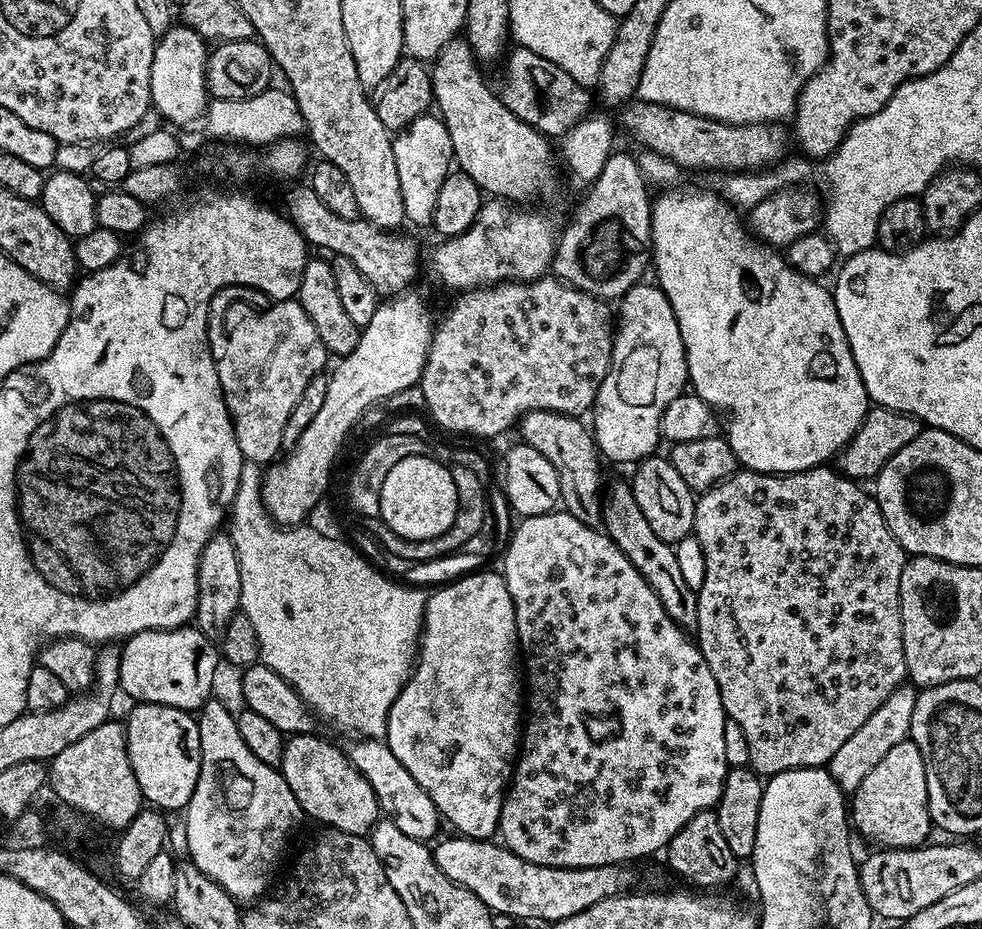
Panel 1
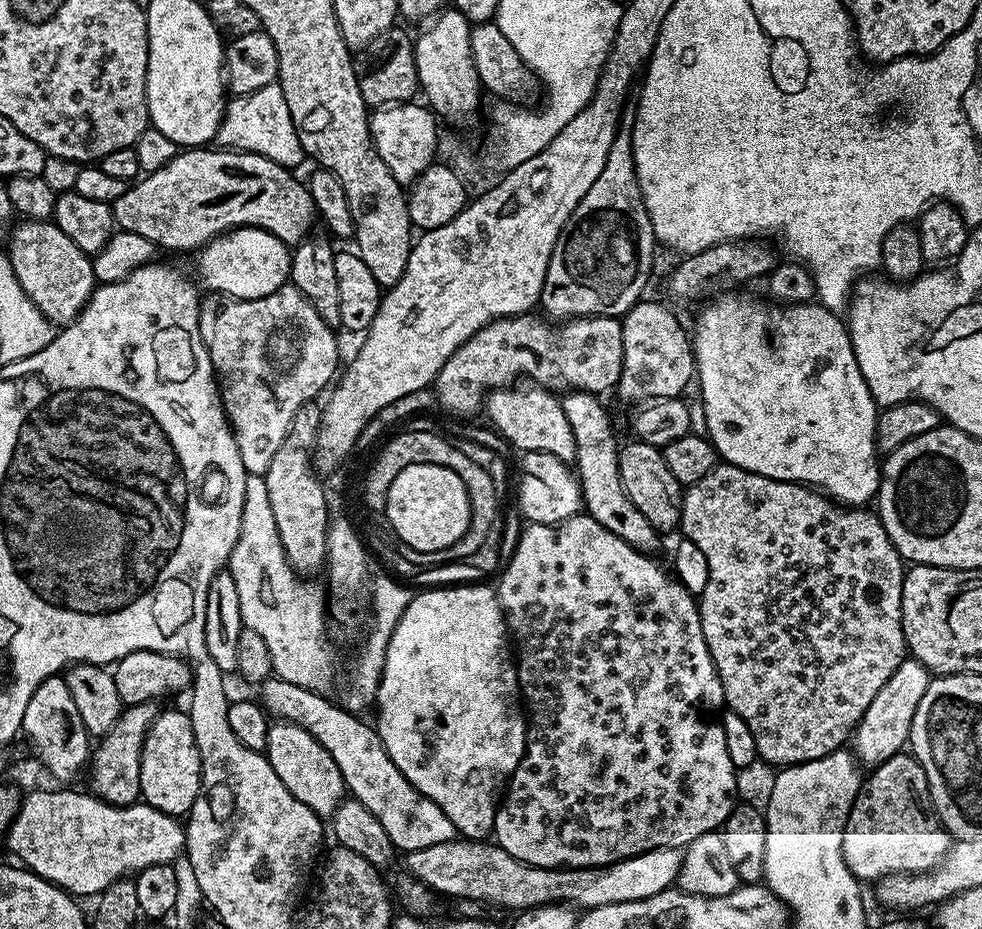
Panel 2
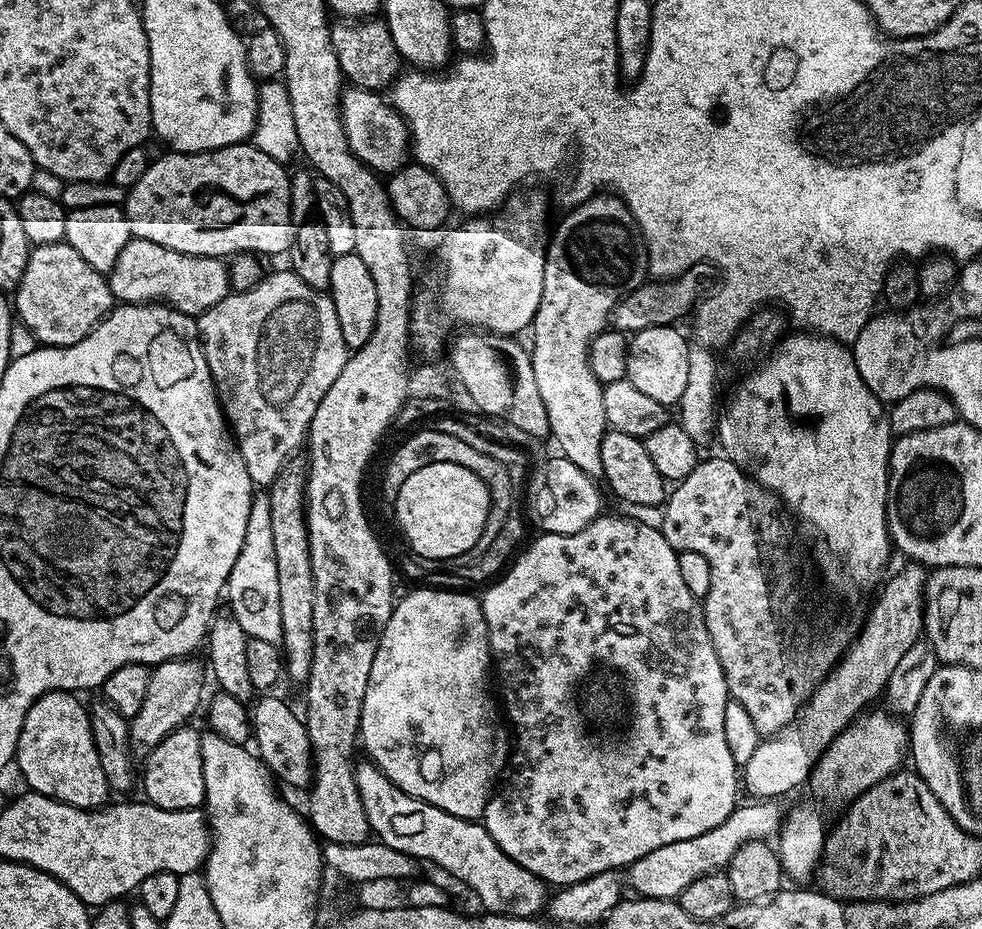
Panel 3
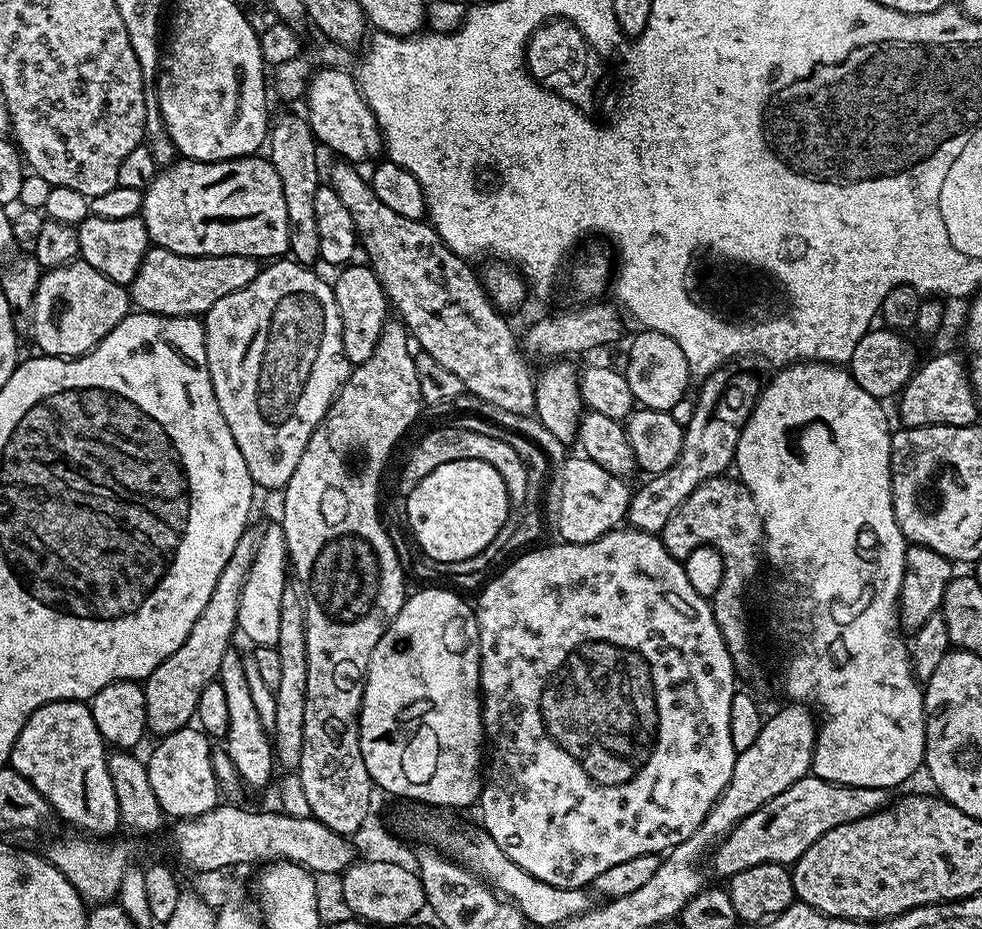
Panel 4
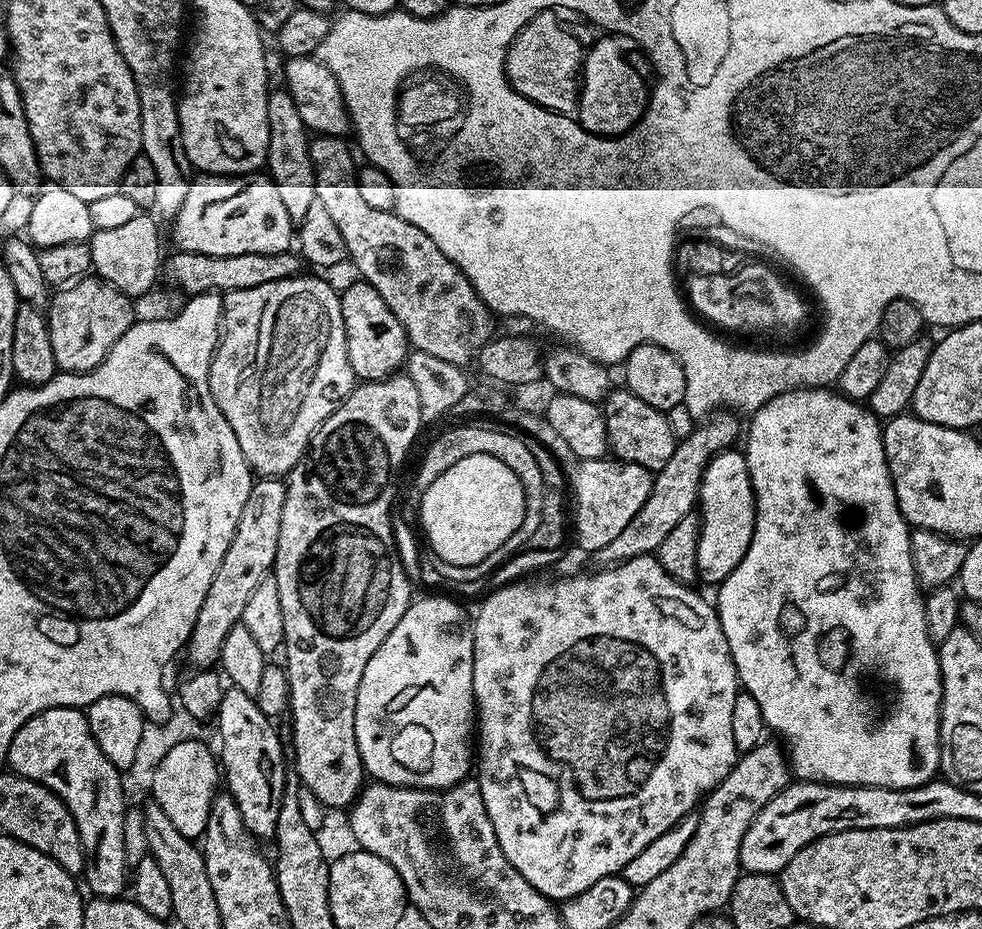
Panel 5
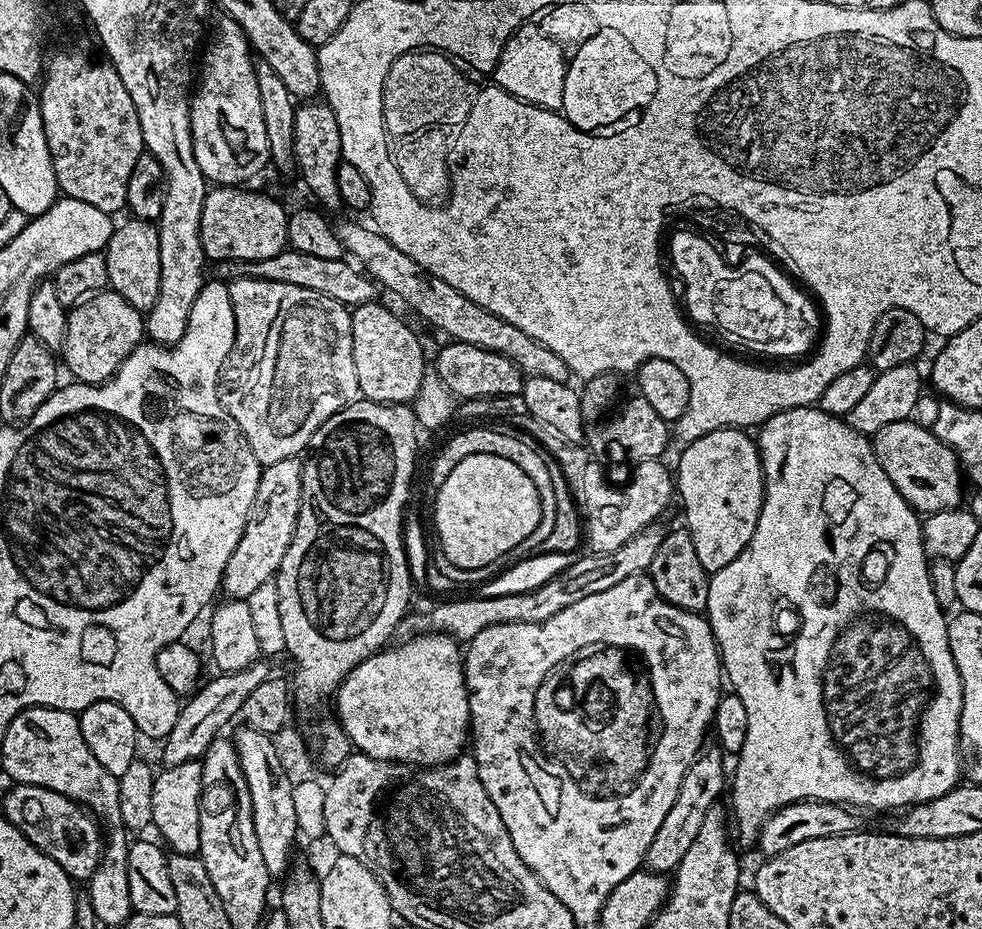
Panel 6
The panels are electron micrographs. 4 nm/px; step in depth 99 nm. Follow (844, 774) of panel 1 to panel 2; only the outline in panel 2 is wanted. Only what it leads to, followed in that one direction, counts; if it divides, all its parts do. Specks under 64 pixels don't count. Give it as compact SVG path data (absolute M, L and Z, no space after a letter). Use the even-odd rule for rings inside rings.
M905 658L890 674L886 686L874 694L874 702L866 706L866 714L862 714L860 723L856 725L854 755L861 765L875 766L886 762L891 756L897 755L900 748L909 743L914 722L914 710L918 710L918 702L922 702L922 694L926 694L930 673L917 660Z

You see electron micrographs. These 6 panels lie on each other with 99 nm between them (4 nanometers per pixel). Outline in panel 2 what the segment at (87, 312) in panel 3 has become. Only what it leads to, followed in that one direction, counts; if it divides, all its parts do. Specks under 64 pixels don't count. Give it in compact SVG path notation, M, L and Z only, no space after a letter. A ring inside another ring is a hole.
M46 220L17 223L6 243L6 255L14 274L26 292L26 298L38 306L41 314L54 326L67 326L78 319L80 311L98 288L89 253L78 250L78 246L74 246L54 222Z

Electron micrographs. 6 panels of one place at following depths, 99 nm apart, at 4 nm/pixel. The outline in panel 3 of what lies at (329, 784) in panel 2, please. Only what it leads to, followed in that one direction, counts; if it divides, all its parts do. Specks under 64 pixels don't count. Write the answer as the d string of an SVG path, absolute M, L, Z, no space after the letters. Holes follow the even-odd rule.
M276 694L261 695L260 701L257 699L250 708L255 751L263 760L269 773L281 785L289 784L292 788L307 789L314 775L312 743L308 737L308 725L301 717L299 720L292 713L290 705L283 704L278 697L272 695Z

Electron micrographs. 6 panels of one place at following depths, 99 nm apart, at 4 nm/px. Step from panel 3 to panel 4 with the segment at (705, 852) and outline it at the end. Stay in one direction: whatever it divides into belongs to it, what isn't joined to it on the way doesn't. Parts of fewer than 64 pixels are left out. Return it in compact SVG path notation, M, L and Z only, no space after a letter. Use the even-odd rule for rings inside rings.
M811 774L803 776L794 782L794 786L782 790L782 794L770 798L770 802L742 818L742 822L717 843L710 864L712 860L713 870L723 878L742 874L742 870L750 870L750 866L759 864L791 866L803 852L814 846L814 842L818 842L818 838L822 838L822 834L826 834L826 830L846 826L846 822L858 822L889 807L888 796L890 792L886 788L835 784Z

